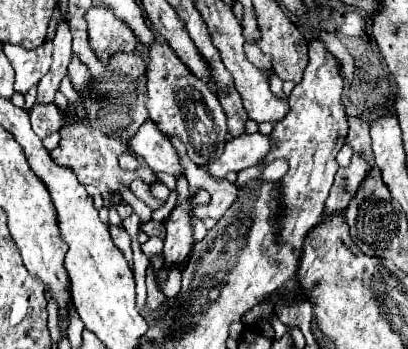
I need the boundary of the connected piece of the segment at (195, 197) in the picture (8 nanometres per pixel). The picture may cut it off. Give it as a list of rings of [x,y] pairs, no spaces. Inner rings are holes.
[[[197,190],[195,194],[189,196],[187,202],[177,204],[169,218],[165,220],[165,246],[163,246],[163,256],[165,262],[179,262],[191,252],[193,244],[193,210],[201,204],[209,204],[211,196],[205,190]]]

